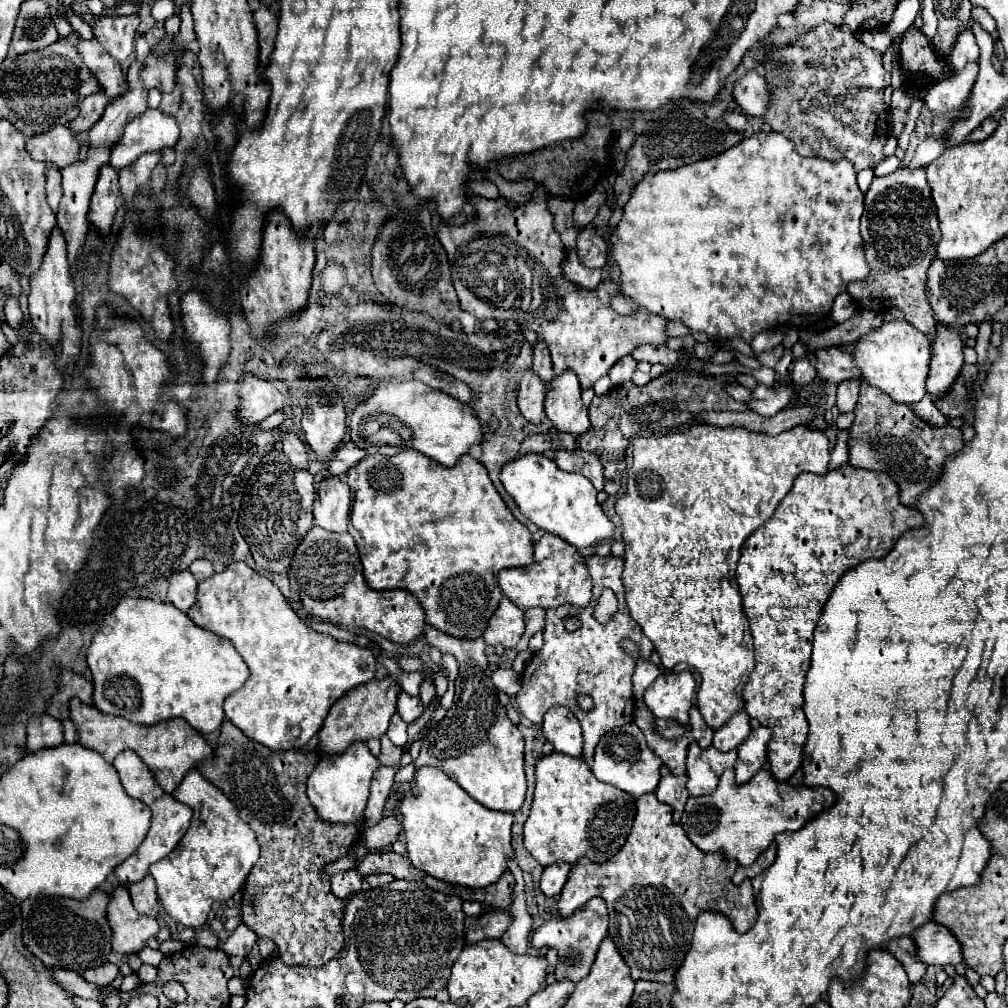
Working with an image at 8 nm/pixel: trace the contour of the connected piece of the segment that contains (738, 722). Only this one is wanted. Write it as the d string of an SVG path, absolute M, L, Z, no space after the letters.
M741 710L737 712L723 728L715 730L713 734L713 746L721 752L729 752L733 748L737 748L747 736L749 736L751 728L749 728L749 716Z

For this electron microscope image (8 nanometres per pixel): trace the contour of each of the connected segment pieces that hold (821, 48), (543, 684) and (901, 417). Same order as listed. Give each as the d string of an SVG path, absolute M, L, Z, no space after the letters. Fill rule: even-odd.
M819 24L813 30L801 34L797 40L777 46L765 52L761 62L763 76L769 86L769 110L763 122L771 126L773 132L785 134L793 144L797 154L805 158L823 158L837 162L847 158L853 162L855 170L875 168L883 160L883 146L889 136L887 128L887 108L883 102L883 64L877 50L867 48L849 30L839 30L833 24Z
M585 556L585 566L593 580L593 596L589 606L577 610L577 606L559 606L557 610L547 610L545 616L545 628L543 628L543 648L533 654L531 662L525 666L521 674L521 690L515 696L515 702L525 718L529 718L533 724L541 726L545 712L551 706L565 706L573 710L575 718L581 722L583 728L583 758L585 762L593 760L593 752L597 742L603 734L613 730L615 726L623 726L633 720L633 684L631 674L635 670L635 656L627 654L621 648L623 640L633 640L639 646L639 658L649 660L653 654L653 644L643 634L641 626L631 618L627 604L625 604L625 592L621 584L621 572L623 572L623 558L617 556ZM603 588L611 588L619 600L617 612L611 616L607 624L599 624L591 614L593 608L601 596ZM575 614L581 620L581 628L577 632L567 632L563 626L563 616ZM579 694L589 694L595 702L595 708L591 712L579 710L575 698Z
M863 380L847 444L851 466L889 474L901 490L901 504L915 506L917 496L931 484L935 484L941 476L941 466L945 458L961 450L963 438L959 428L929 426L925 420L917 418L909 406L893 402L893 398L889 398L885 392L869 386Z

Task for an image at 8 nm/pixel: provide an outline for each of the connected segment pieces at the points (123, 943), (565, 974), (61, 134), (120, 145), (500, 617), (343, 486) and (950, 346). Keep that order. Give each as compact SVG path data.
M117 886L107 906L107 922L113 930L113 950L121 954L133 954L145 948L149 938L155 938L159 924L151 916L139 914L123 886Z
M597 896L589 900L581 910L575 910L569 918L553 918L547 920L543 926L539 926L531 934L531 946L541 950L541 948L553 948L557 950L559 962L555 966L555 978L557 980L571 980L577 984L581 978L585 978L595 962L595 954L599 950L599 944L607 936L607 926L609 926L609 916L605 902Z
M55 126L49 134L27 138L27 152L33 160L53 162L63 170L79 160L79 142L67 126Z
M147 108L133 122L125 126L123 138L111 150L111 164L115 168L129 166L145 152L159 152L163 148L173 148L179 140L177 122L171 114L159 108Z
M501 598L499 608L493 618L489 618L489 626L481 636L487 646L501 644L503 648L515 648L525 632L523 610L519 610L509 598Z
M337 476L323 478L317 484L317 498L313 502L315 524L329 532L345 532L351 512L351 490L347 482Z
M943 324L935 326L931 338L931 362L927 376L927 392L931 396L947 394L951 384L961 372L963 366L963 342L955 330L945 328Z

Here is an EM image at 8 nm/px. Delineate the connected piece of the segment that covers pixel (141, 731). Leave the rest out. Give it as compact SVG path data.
M79 698L69 700L69 714L77 728L77 742L81 746L97 750L109 764L115 760L115 756L119 752L123 752L127 748L135 750L137 756L153 772L153 776L157 778L161 788L169 794L177 788L177 784L183 780L183 776L195 768L195 762L211 756L209 744L183 718L171 718L167 722L159 722L153 726L141 726L141 724L127 722L121 716L103 714L95 706L87 706Z

